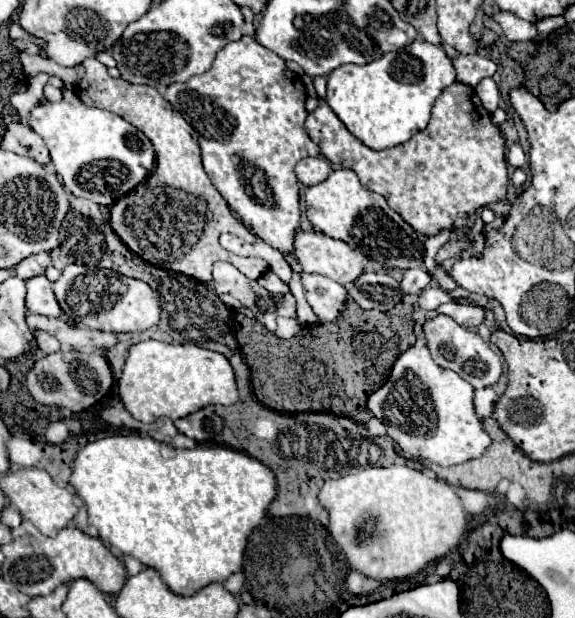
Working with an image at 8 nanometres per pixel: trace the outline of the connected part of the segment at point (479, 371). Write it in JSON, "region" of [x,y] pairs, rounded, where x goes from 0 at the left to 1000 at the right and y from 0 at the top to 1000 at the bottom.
{"region":[[[762,508],[762,511],[748,515],[748,518],[741,518],[734,534],[737,534],[741,557],[744,557],[744,566],[751,573],[751,583],[765,595],[790,599],[810,618],[817,618],[824,628],[845,628],[845,625],[856,625],[856,621],[863,621],[870,615],[870,608],[873,608],[870,579],[828,537],[803,531],[783,511],[772,511],[772,508]]]}

